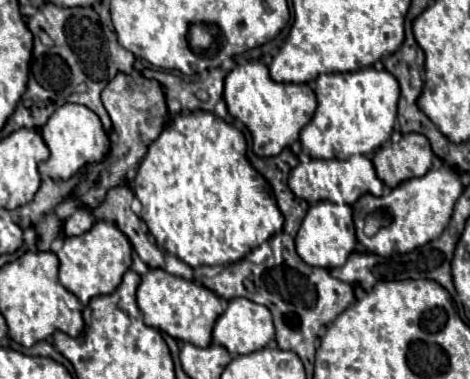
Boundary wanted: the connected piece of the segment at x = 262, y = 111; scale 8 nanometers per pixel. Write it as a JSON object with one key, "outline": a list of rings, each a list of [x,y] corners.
{"outline":[[[248,61],[236,65],[224,79],[224,101],[232,117],[240,119],[254,137],[254,153],[260,157],[272,157],[284,147],[290,147],[300,129],[310,121],[316,109],[316,95],[306,83],[276,83],[272,81],[268,67],[260,61]]]}

